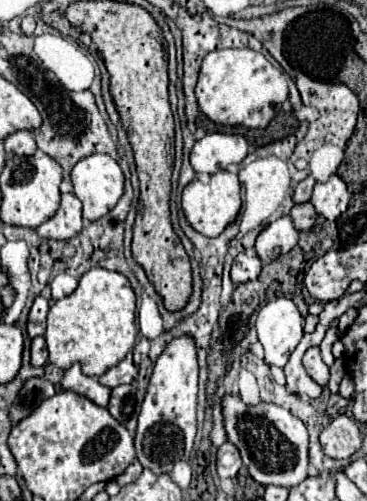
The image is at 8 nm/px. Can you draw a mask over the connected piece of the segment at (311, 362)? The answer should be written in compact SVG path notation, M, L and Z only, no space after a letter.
M310 348L306 354L304 354L304 368L308 372L308 376L320 384L320 386L326 386L328 380L330 380L330 370L328 366L322 362L320 358L320 348Z

